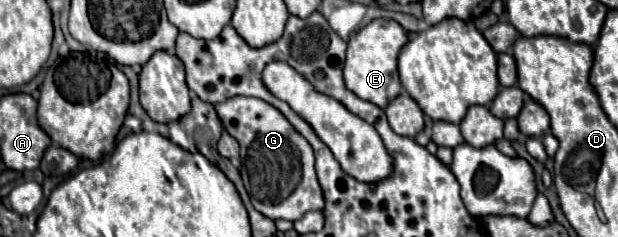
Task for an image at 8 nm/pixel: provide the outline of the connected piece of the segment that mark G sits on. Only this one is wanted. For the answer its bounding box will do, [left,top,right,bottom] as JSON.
[214,97,324,221]

